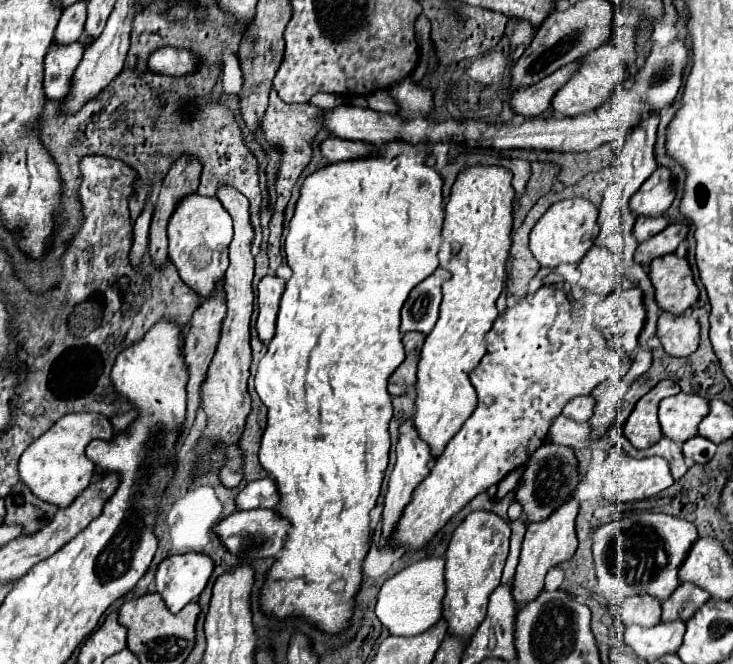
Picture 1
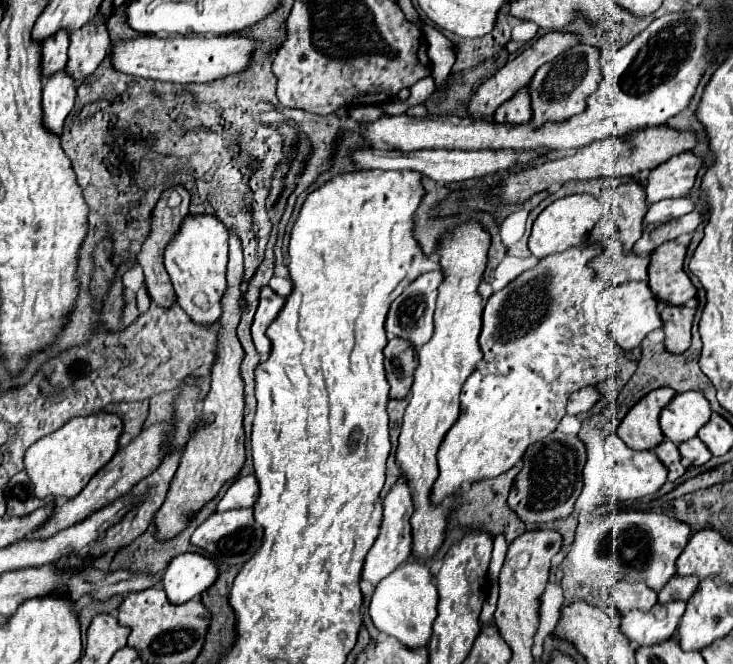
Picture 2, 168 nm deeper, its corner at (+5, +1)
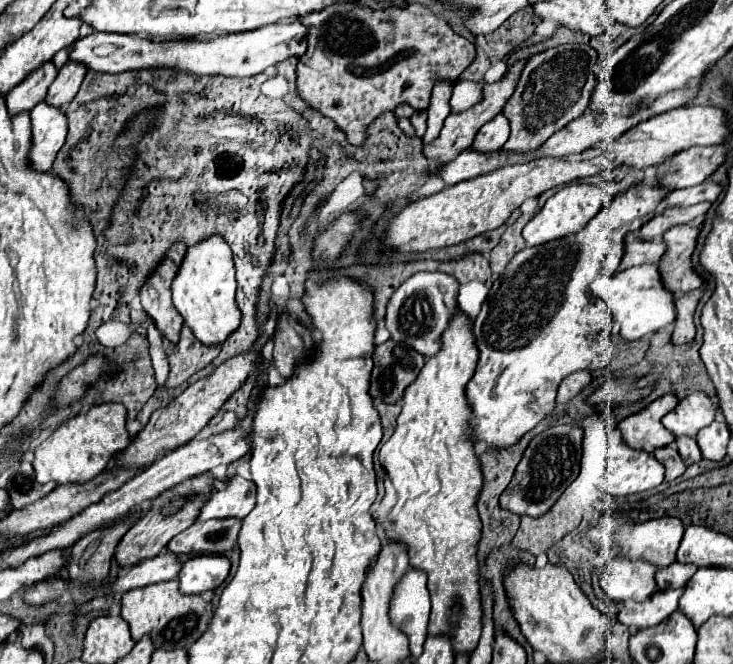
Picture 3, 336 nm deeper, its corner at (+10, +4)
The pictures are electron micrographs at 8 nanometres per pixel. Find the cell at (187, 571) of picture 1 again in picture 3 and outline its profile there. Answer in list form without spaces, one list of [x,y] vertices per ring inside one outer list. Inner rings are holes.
[[[200,554],[188,558],[178,574],[182,594],[200,594],[218,588],[230,572],[230,562],[224,556]]]

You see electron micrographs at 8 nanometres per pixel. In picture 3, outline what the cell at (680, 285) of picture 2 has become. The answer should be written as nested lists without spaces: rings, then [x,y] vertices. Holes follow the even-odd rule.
[[[688,224],[674,226],[664,234],[666,252],[658,262],[658,270],[664,288],[670,290],[672,294],[686,294],[703,284],[703,278],[694,272],[690,264],[696,238],[698,238],[698,228]]]

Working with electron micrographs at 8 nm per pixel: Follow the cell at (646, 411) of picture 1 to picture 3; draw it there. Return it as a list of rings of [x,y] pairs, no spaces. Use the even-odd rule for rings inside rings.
[[[664,394],[656,398],[652,404],[648,404],[644,410],[624,418],[618,424],[618,430],[622,432],[624,444],[630,448],[654,452],[656,448],[662,448],[674,440],[670,430],[662,426],[662,416],[668,414],[678,404],[678,398],[674,394]]]

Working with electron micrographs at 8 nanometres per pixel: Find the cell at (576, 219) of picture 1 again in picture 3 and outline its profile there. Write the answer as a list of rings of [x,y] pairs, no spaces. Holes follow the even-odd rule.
[[[570,184],[562,190],[558,190],[552,198],[546,200],[546,204],[542,206],[542,210],[524,226],[524,240],[526,246],[540,246],[570,234],[576,234],[578,230],[582,230],[586,226],[586,222],[596,216],[604,206],[604,198],[598,186],[590,186],[590,184]]]

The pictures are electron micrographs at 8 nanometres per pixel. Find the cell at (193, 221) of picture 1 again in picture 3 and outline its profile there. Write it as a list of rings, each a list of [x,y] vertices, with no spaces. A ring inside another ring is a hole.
[[[208,236],[188,248],[176,278],[172,280],[172,302],[184,324],[192,328],[202,344],[222,344],[230,332],[240,324],[240,310],[236,308],[236,280],[230,246],[222,236]]]

